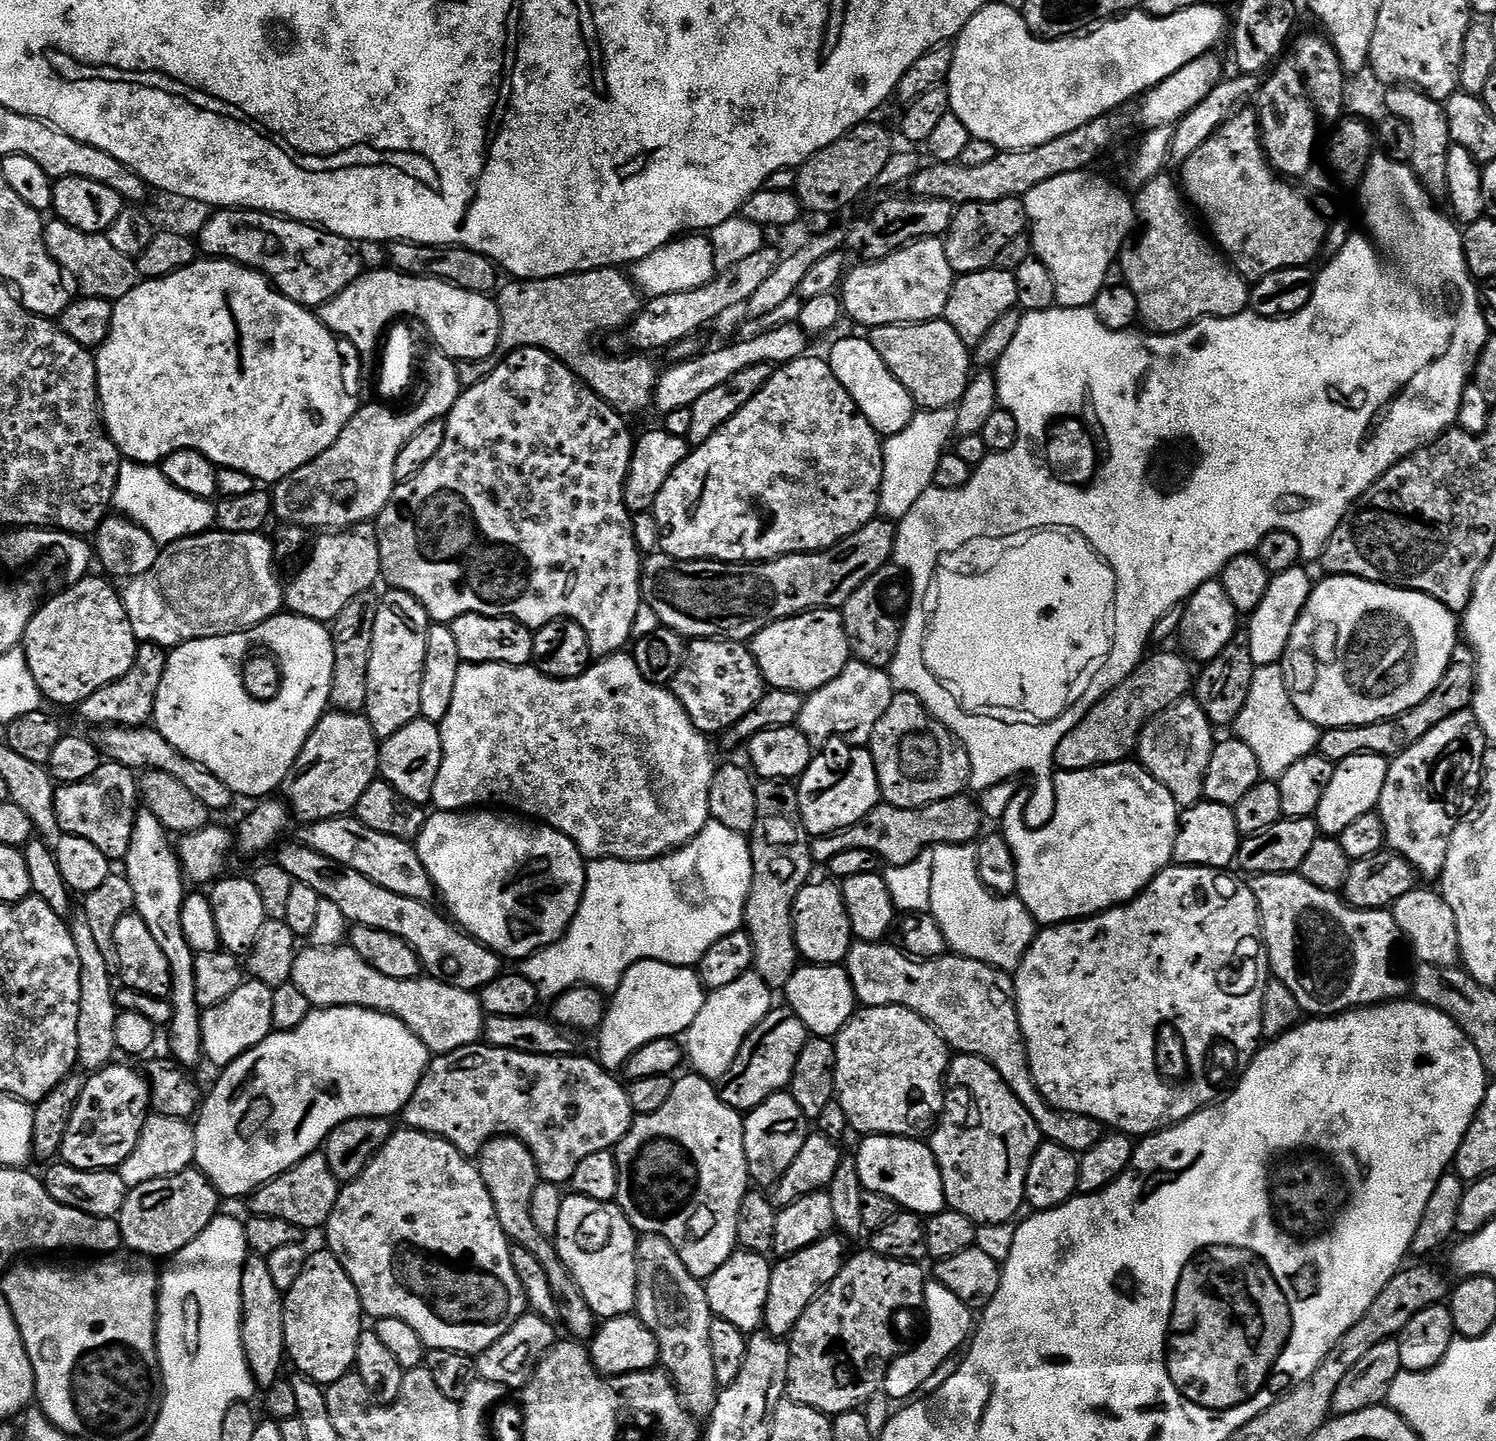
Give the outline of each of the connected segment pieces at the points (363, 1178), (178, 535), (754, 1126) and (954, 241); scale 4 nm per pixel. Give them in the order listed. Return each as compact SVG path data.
M393 1131L392 1137L376 1151L366 1170L362 1170L358 1178L347 1181L341 1187L326 1225L327 1251L331 1252L334 1258L338 1258L342 1270L346 1270L350 1282L354 1282L358 1290L360 1307L367 1315L369 1312L372 1318L402 1318L402 1322L406 1322L406 1326L410 1326L416 1331L418 1338L422 1338L424 1347L428 1350L437 1348L465 1354L485 1352L490 1346L494 1346L494 1342L498 1342L498 1338L502 1338L502 1334L506 1334L506 1330L510 1330L510 1326L514 1326L514 1322L518 1322L518 1318L526 1312L524 1291L514 1270L508 1235L498 1222L494 1204L480 1177L479 1167L469 1157L461 1154L450 1142L437 1136L425 1132L403 1131Z
M124 462L120 465L114 508L117 513L127 516L147 530L160 546L209 531L216 522L216 509L212 500L194 498L186 494L186 490L170 486L159 467L135 462Z
M791 1091L775 1092L773 1096L766 1098L766 1102L762 1102L757 1108L747 1113L744 1116L744 1145L751 1183L756 1186L764 1186L760 1184L775 1186L786 1174L786 1170L790 1170L794 1158L798 1158L798 1150L802 1150L802 1142L806 1142L809 1134L810 1122L802 1114L798 1102L794 1102Z
M1019 196L1002 198L998 202L978 202L961 204L956 208L956 216L943 237L946 258L953 273L980 272L996 263L998 254L1013 239L1025 235L1029 227L1028 211Z

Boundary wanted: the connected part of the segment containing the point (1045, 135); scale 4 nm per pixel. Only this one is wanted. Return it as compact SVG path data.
M990 2L981 12L974 14L974 18L970 18L970 22L960 31L960 35L957 36L954 41L954 47L952 48L952 65L950 66L950 74L946 81L948 103L951 112L958 118L962 118L966 130L971 136L982 142L990 142L997 150L1015 150L1018 148L1042 146L1062 134L1070 134L1070 130L1078 130L1078 126L1086 126L1090 122L1094 122L1094 118L1115 113L1117 110L1120 110L1120 107L1122 107L1127 100L1133 99L1132 101L1135 101L1137 98L1143 96L1144 93L1149 92L1154 86L1158 86L1166 78L1170 78L1170 74L1182 70L1182 66L1186 66L1186 62L1194 62L1194 58L1209 55L1209 53L1215 49L1212 47L1214 47L1223 36L1223 10L1215 8L1212 4L1204 4L1204 2L1198 2L1194 6L1190 6L1190 10L1182 10L1178 14L1170 14L1170 18L1150 16L1143 10L1133 10L1121 15L1119 18L1113 18L1101 23L1099 26L1093 27L1083 34L1065 36L1058 40L1033 36L1026 26L1023 15L1021 15L1017 9L1015 12L1008 4Z

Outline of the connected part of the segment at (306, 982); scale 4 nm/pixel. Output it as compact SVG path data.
M351 946L338 948L313 948L297 951L293 962L291 983L306 994L306 998L318 1008L369 1008L375 1012L385 1012L398 1018L403 1024L426 1045L429 1053L443 1054L453 1052L477 1043L484 1034L486 1013L480 1006L480 1001L473 993L463 992L449 984L443 984L431 978L417 978L414 980L399 980L386 978L386 974L378 974L374 966L370 966L361 958Z

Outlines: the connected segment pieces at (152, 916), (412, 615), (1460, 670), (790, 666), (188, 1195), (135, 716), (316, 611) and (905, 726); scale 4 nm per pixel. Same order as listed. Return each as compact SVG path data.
M146 810L136 813L136 825L132 831L132 845L126 857L126 875L130 882L130 890L134 890L134 912L146 922L150 935L158 941L162 954L166 954L166 962L170 964L172 975L172 1053L171 1059L185 1069L192 1070L196 1063L201 1063L204 1047L202 1046L202 1026L200 1017L202 1010L196 1001L194 990L194 966L197 953L186 942L186 934L182 934L182 906L186 895L186 877L180 867L177 851L168 842L169 833Z
M388 590L388 593L383 597L379 597L376 606L376 617L374 618L374 636L372 645L370 646L370 666L366 674L366 706L364 707L363 715L368 717L370 726L374 730L377 741L383 742L390 739L394 734L398 734L398 730L402 730L402 726L406 726L410 722L414 722L420 716L420 703L422 702L422 670L426 662L426 634L430 627L428 619L428 611L417 602L410 594Z
M1457 643L1454 654L1450 658L1450 666L1446 674L1442 674L1442 682L1434 686L1434 690L1418 706L1398 714L1394 720L1380 720L1376 724L1363 724L1349 728L1326 728L1320 734L1318 754L1326 758L1332 765L1342 763L1346 758L1358 754L1374 754L1385 758L1401 756L1414 742L1422 742L1438 722L1446 722L1454 714L1465 711L1472 703L1472 695L1476 690L1476 659L1467 643Z
M816 608L812 612L800 612L797 616L776 620L752 637L750 647L758 670L764 675L765 685L769 689L781 688L801 694L811 694L827 683L833 682L850 661L844 617L834 608Z
M195 1166L166 1178L154 1178L154 1182L142 1182L142 1186L128 1190L128 1197L118 1217L123 1247L129 1248L132 1251L129 1253L140 1258L171 1258L194 1242L194 1238L198 1238L206 1226L210 1226L218 1214L219 1208L216 1207L220 1203L220 1193Z
M141 643L136 649L134 666L114 682L94 690L78 706L78 712L88 726L115 726L117 728L143 728L153 719L156 711L158 686L162 686L162 674L168 665L169 653L158 644Z
M375 523L357 524L354 528L343 530L309 530L295 526L281 527L281 532L274 536L274 559L278 565L278 575L284 592L284 608L293 616L305 616L322 625L336 620L346 606L358 594L372 592L376 579L381 579L380 551Z
M896 692L893 695L890 706L886 706L886 714L882 714L882 718L878 718L878 726L874 726L870 751L878 774L880 795L885 804L899 808L921 808L930 802L942 802L942 798L959 796L969 787L968 776L972 773L972 767L966 750L950 729L942 726L942 722L938 722L924 709L914 694Z

